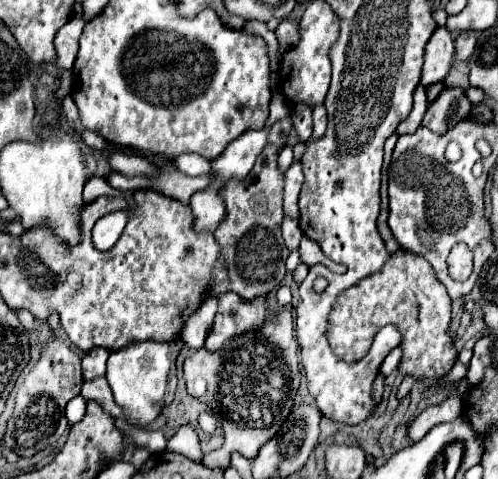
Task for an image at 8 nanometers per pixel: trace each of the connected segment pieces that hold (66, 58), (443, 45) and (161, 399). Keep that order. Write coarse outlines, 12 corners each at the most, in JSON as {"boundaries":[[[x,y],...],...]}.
{"boundaries":[[[72,17],[58,31],[56,45],[60,69],[72,69],[78,41],[86,23]],[[438,27],[426,43],[420,85],[444,81],[454,61],[454,41]],[[142,341],[110,353],[106,379],[132,425],[172,403],[172,343]]]}

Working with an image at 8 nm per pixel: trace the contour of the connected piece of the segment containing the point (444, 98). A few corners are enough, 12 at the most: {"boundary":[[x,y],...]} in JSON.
{"boundary":[[444,87],[430,103],[422,125],[446,131],[470,115],[460,87]]}

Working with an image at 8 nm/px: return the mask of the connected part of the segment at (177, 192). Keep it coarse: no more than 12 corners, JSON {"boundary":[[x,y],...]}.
{"boundary":[[154,163],[164,169],[154,179],[158,193],[188,205],[192,193],[214,181],[212,173],[188,177],[172,163]]}

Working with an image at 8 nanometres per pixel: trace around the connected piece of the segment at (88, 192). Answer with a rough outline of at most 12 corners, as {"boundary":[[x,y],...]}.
{"boundary":[[90,177],[84,185],[84,201],[100,195],[118,195],[102,177]]}

